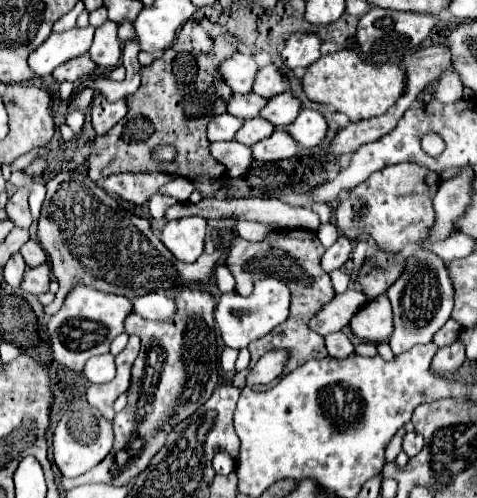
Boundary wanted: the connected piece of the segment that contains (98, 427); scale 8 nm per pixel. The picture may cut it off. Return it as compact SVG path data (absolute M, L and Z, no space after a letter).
M78 401L78 407L62 411L62 417L54 429L54 463L64 477L78 477L102 461L112 451L114 429L102 413L88 401Z

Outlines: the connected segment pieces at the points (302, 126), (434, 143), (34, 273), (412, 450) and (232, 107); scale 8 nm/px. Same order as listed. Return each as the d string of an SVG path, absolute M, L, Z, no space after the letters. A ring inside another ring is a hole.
M302 109L298 119L286 127L286 131L302 145L302 147L316 147L328 131L328 121L316 109Z
M428 133L421 139L421 147L425 153L432 157L436 157L445 149L443 139L436 133Z
M48 265L26 269L26 277L22 281L22 289L26 293L42 295L48 291L48 287L50 287L50 267Z
M406 433L406 435L404 435L402 449L404 449L410 457L418 455L418 453L420 453L420 449L422 449L422 445L424 445L424 439L422 439L418 433Z
M234 93L234 97L230 99L230 105L228 105L228 113L238 119L252 119L252 117L260 115L260 111L266 107L266 103L268 101L264 97L258 97L256 93L248 93L248 95Z

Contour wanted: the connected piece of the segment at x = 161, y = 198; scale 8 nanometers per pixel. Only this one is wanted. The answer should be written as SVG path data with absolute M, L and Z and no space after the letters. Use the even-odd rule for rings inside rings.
M156 193L156 195L148 201L148 209L150 209L150 215L152 215L154 219L162 219L164 209L166 209L166 207L170 207L170 205L176 205L176 203L178 203L178 199Z

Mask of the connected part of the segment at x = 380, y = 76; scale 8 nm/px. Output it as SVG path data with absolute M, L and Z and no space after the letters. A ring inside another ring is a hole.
M342 49L336 53L322 55L316 63L306 69L302 77L304 93L322 105L332 105L336 111L348 115L348 119L360 121L370 119L374 115L382 115L392 107L404 89L404 73L402 67L390 63L366 63L358 51Z

